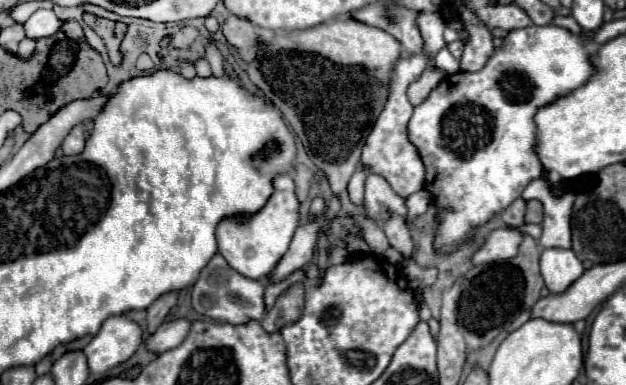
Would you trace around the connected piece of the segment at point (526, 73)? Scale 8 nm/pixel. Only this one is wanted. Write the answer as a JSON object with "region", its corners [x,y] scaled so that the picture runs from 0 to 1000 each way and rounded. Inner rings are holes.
{"region":[[[847,65],[815,81],[767,184],[732,184],[709,200],[681,262],[661,278],[661,299],[652,314],[652,366],[671,397],[681,439],[677,491],[700,543],[700,590],[693,605],[693,647],[700,662],[725,657],[738,636],[757,626],[760,590],[770,590],[786,564],[799,558],[834,506],[847,470],[869,455],[869,434],[853,392],[859,371],[853,299],[863,278],[930,226],[949,184],[946,138],[933,117],[933,91],[888,65]]]}

